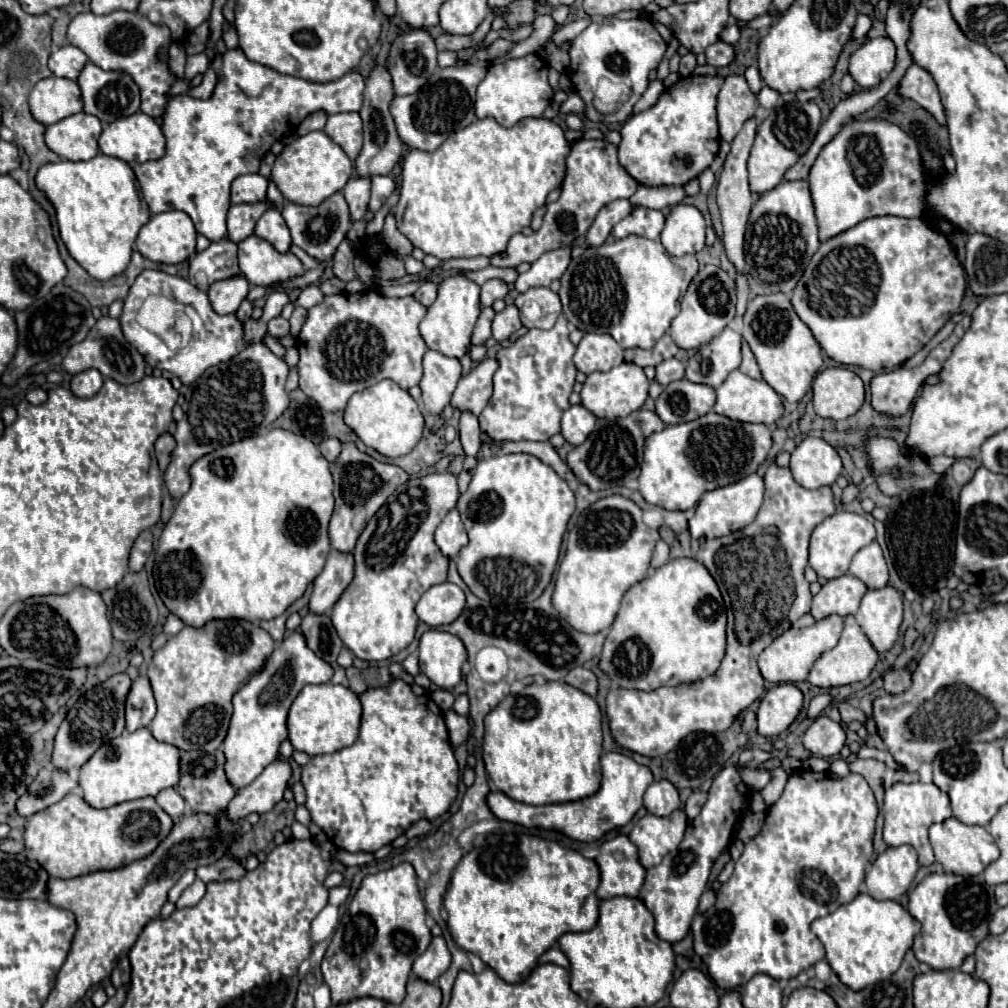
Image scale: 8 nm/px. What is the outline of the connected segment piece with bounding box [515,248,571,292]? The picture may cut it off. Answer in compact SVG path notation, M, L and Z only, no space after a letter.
M559 248L553 252L545 252L525 274L519 274L515 288L517 292L527 292L533 286L549 286L553 280L559 280L567 270L571 260L569 248Z

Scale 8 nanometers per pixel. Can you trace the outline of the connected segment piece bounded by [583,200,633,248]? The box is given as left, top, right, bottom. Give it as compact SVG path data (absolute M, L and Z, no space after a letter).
M613 200L609 202L605 208L601 208L601 212L597 214L597 218L593 220L587 236L585 236L585 244L583 248L595 248L601 246L605 242L605 238L609 236L611 228L623 220L629 212L631 212L631 202L629 200Z

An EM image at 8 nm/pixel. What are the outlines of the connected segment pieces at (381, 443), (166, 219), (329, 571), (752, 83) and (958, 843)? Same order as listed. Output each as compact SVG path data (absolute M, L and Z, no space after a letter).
M381 380L379 384L365 388L363 392L357 392L349 398L345 408L345 424L363 440L365 446L387 458L397 458L409 454L421 440L423 414L407 390L399 388L393 380Z
M161 212L153 214L151 220L141 228L135 244L137 250L163 264L179 264L195 254L195 226L185 212Z
M331 550L323 572L313 582L309 598L309 612L321 616L327 614L333 604L341 598L341 592L353 580L353 554L341 554Z
M750 66L745 72L745 78L751 88L751 91L758 94L763 87L763 81L758 68L755 66Z
M949 818L941 824L933 824L929 828L929 840L935 852L935 862L943 866L945 872L961 874L961 876L977 876L981 874L993 860L999 856L999 848L993 836L983 826L967 826L957 818Z

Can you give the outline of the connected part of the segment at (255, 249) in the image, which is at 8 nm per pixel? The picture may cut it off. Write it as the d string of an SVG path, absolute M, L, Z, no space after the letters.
M255 234L239 242L239 268L241 274L257 286L269 286L305 272L295 254L281 254Z

